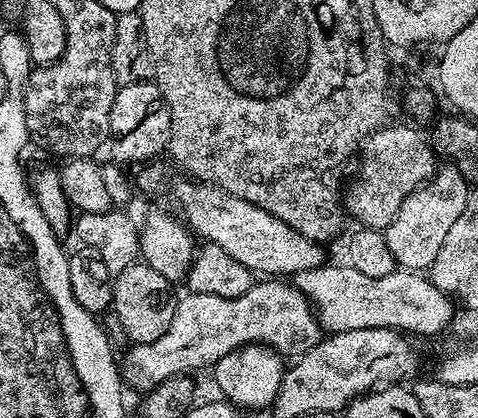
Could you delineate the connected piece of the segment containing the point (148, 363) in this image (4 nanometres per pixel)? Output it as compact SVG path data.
M259 280L245 295L234 299L201 293L183 294L176 302L166 333L150 344L129 348L120 369L123 380L139 391L151 391L167 378L187 374L192 371L190 369L215 366L221 357L251 344L267 345L286 357L305 353L321 341L324 331L305 296L293 284L282 281L285 280Z

